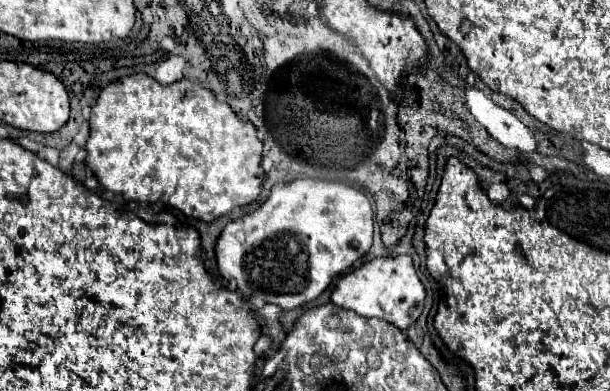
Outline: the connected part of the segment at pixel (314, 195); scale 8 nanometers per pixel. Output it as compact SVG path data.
M296 178L286 184L276 184L268 200L254 212L226 224L216 244L216 260L222 278L236 278L238 292L244 298L254 294L264 296L266 302L278 304L282 310L298 308L316 300L336 276L360 260L372 246L374 218L366 194L342 182Z

